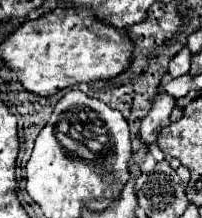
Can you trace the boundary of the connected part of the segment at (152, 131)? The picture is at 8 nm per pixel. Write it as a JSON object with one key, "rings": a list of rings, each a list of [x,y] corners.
{"rings":[[[156,95],[152,101],[152,109],[142,119],[140,139],[144,145],[152,145],[158,141],[158,133],[170,125],[170,111],[174,109],[176,99],[168,99],[168,95]]]}

